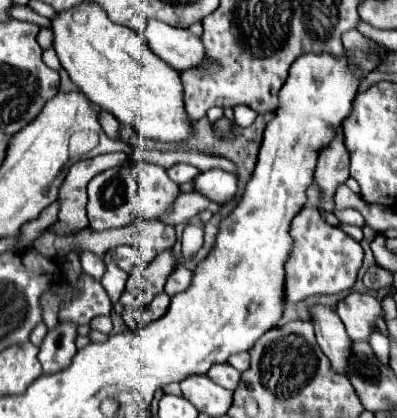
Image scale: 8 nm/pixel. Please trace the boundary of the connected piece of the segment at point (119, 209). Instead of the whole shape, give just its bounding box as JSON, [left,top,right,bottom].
[87,161,179,231]

